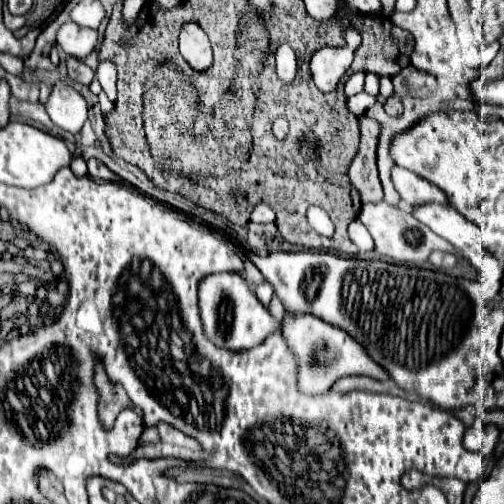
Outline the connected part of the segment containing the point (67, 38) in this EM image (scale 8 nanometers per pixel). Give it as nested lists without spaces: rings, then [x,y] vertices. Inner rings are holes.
[[[67,21],[57,31],[57,45],[69,57],[87,57],[97,47],[97,31]]]

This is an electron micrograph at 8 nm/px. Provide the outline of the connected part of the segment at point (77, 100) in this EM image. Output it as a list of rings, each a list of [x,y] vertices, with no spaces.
[[[57,81],[53,85],[53,91],[45,103],[45,111],[57,127],[69,133],[79,133],[87,121],[87,103],[83,95],[67,81]]]

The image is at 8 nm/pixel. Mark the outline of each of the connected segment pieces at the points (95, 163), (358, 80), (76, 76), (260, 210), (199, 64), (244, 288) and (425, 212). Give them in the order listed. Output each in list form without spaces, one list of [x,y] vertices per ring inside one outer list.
[[[89,159],[87,165],[89,165],[89,175],[91,175],[93,179],[109,179],[109,181],[117,181],[117,179],[119,179],[119,177],[117,177],[115,173],[111,173],[99,159]]]
[[[355,73],[355,75],[349,77],[349,81],[345,83],[345,93],[347,93],[347,97],[357,95],[357,93],[363,91],[363,79],[365,79],[365,73]]]
[[[67,59],[67,69],[69,69],[69,77],[81,85],[91,85],[93,81],[93,69],[89,69],[87,65],[83,65],[77,59]]]
[[[259,203],[259,205],[253,209],[253,213],[251,213],[251,221],[253,221],[253,223],[273,223],[273,221],[275,221],[275,213],[273,213],[273,209],[271,209],[269,205]]]
[[[197,23],[183,25],[179,33],[179,51],[195,71],[205,71],[211,65],[211,43]]]
[[[217,273],[209,275],[199,283],[199,311],[205,335],[223,349],[241,351],[257,347],[273,331],[279,331],[281,325],[269,315],[269,311],[259,303],[255,293],[239,273]]]
[[[431,203],[417,207],[413,215],[439,237],[447,239],[455,249],[459,249],[463,257],[469,259],[473,265],[481,265],[483,257],[489,253],[485,245],[485,231],[479,229],[475,223],[467,221],[465,217],[461,217],[461,213],[457,213],[455,207]]]

